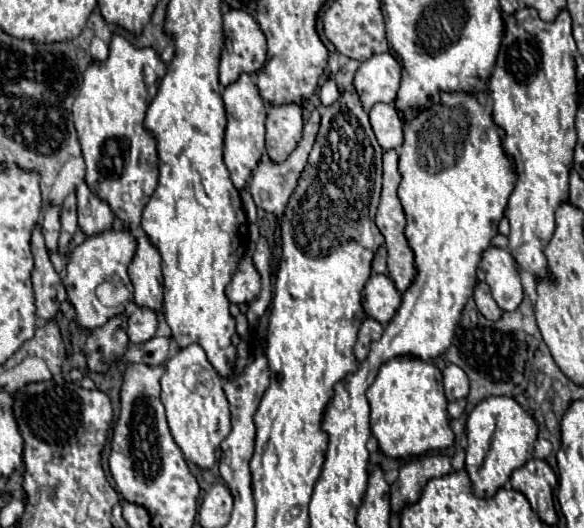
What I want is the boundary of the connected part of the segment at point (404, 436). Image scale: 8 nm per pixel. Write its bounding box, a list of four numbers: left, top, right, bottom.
[367,356,455,458]

